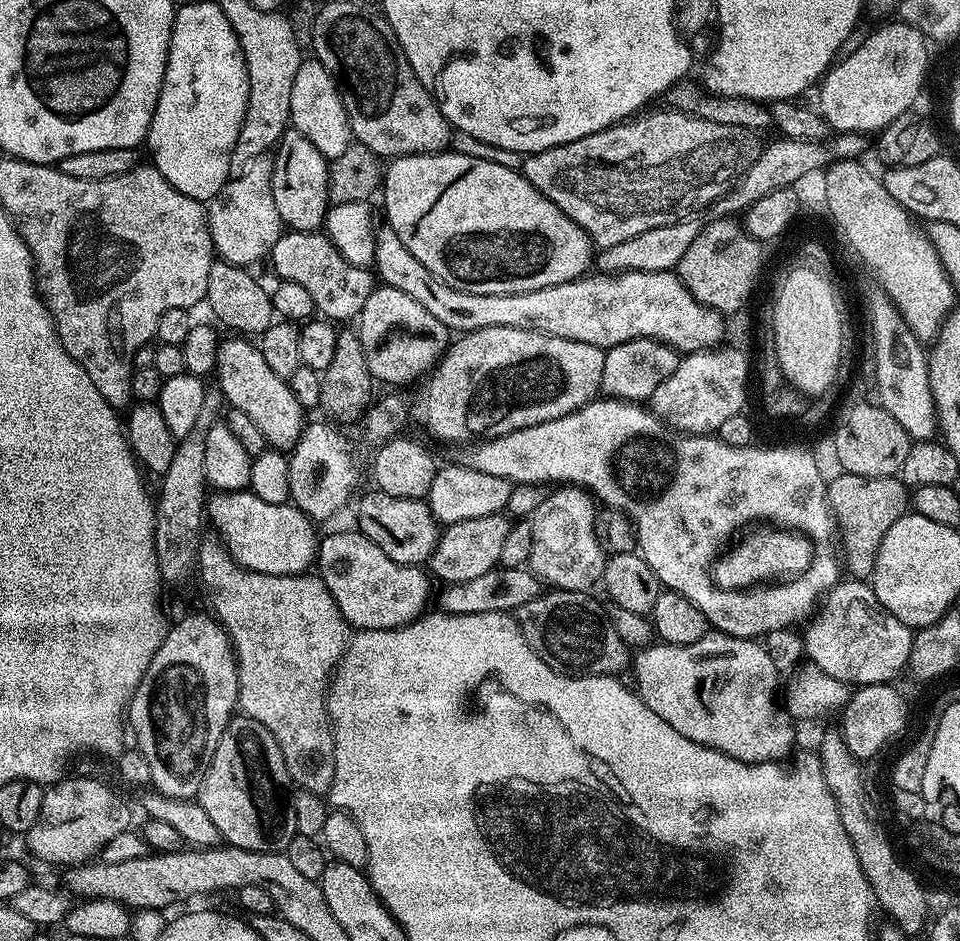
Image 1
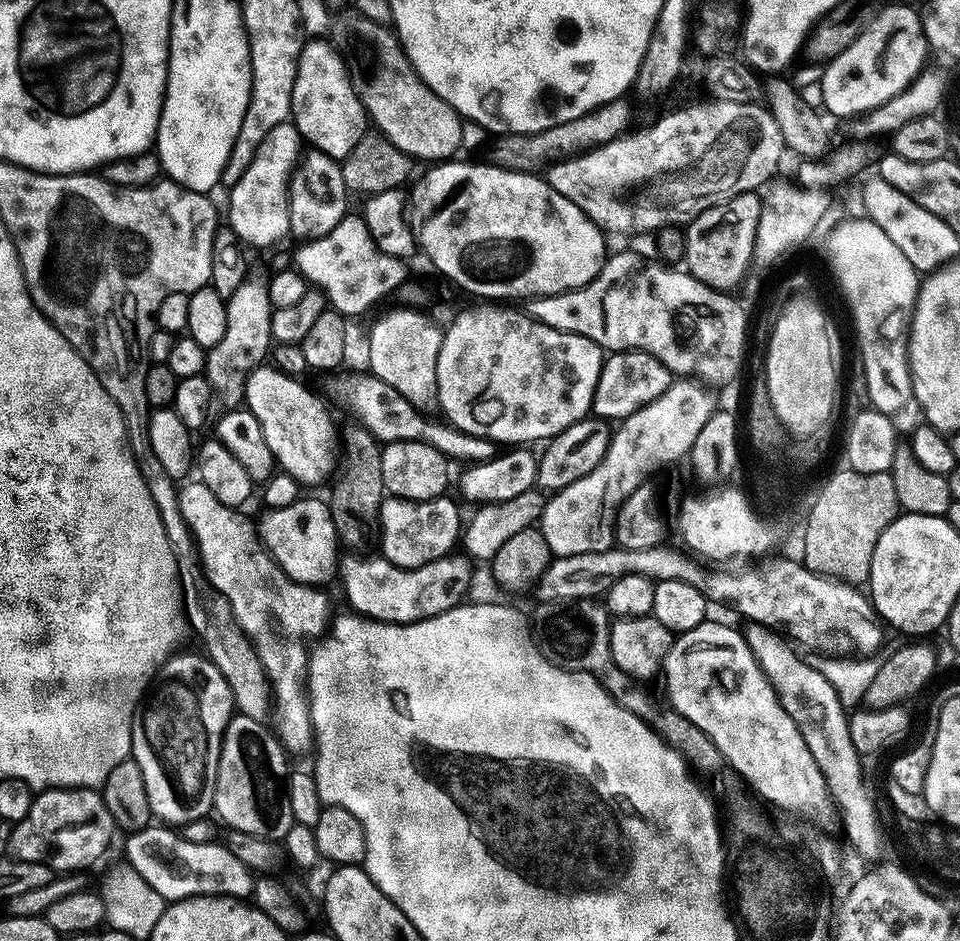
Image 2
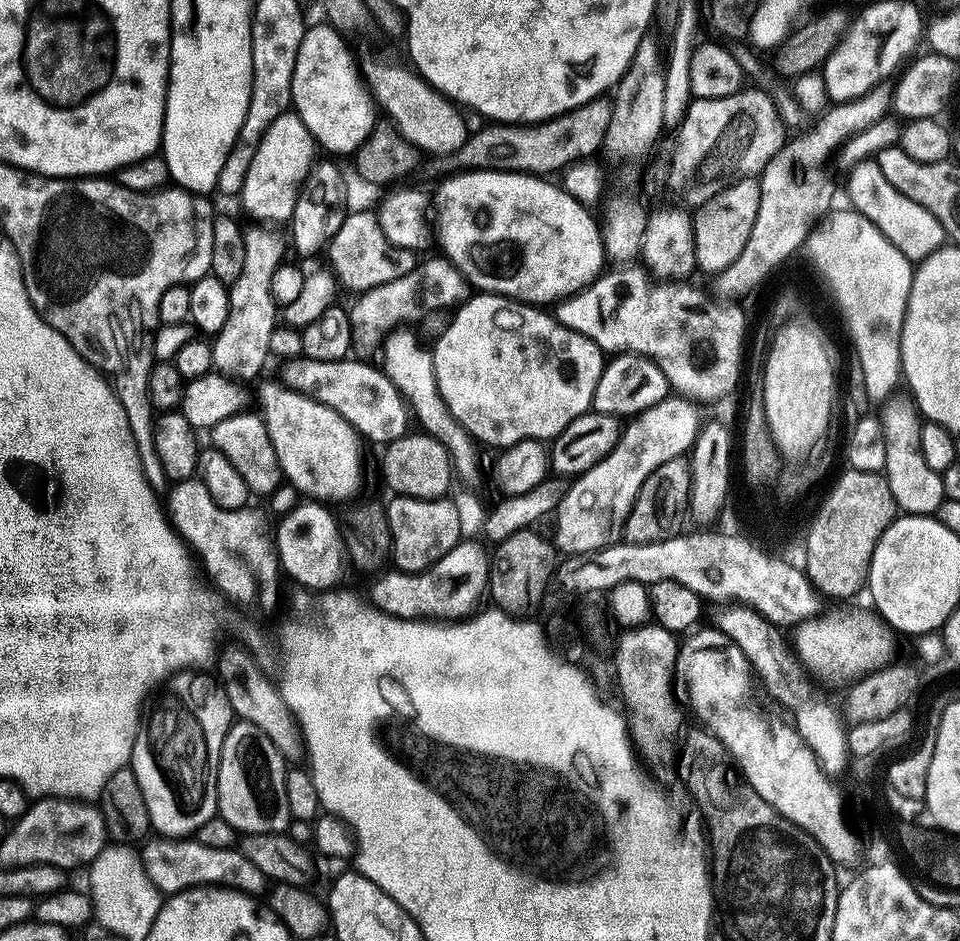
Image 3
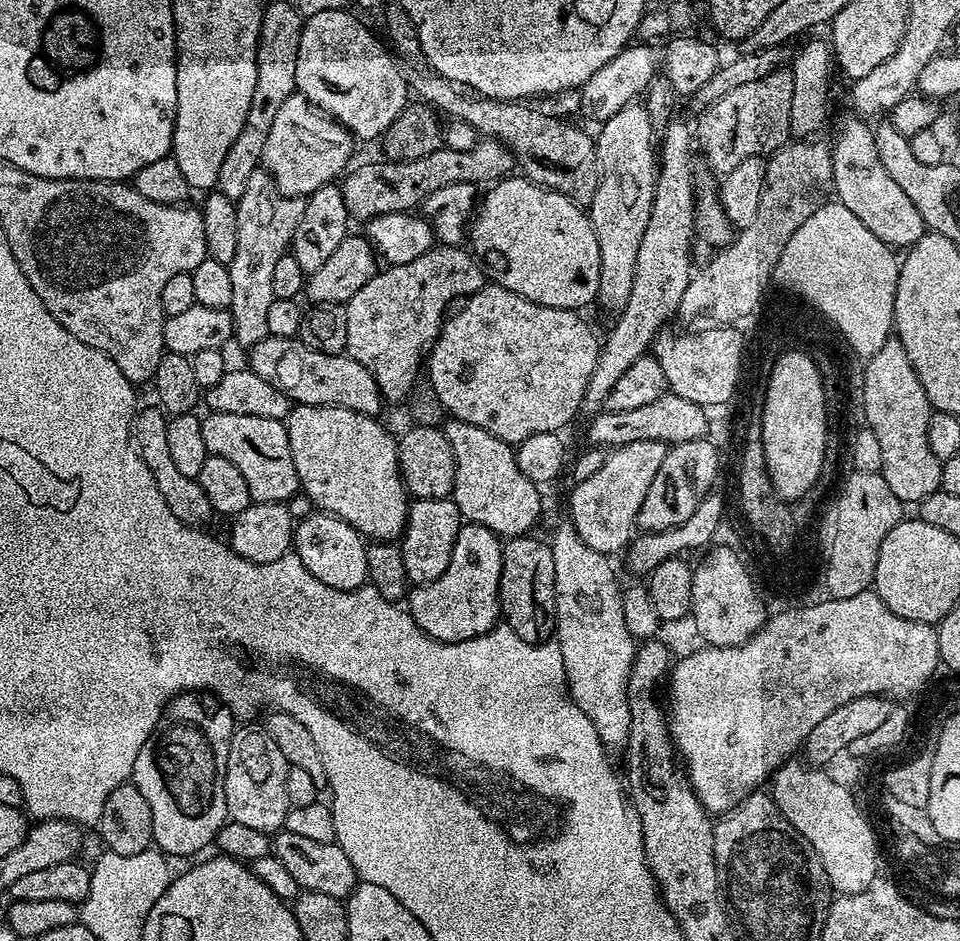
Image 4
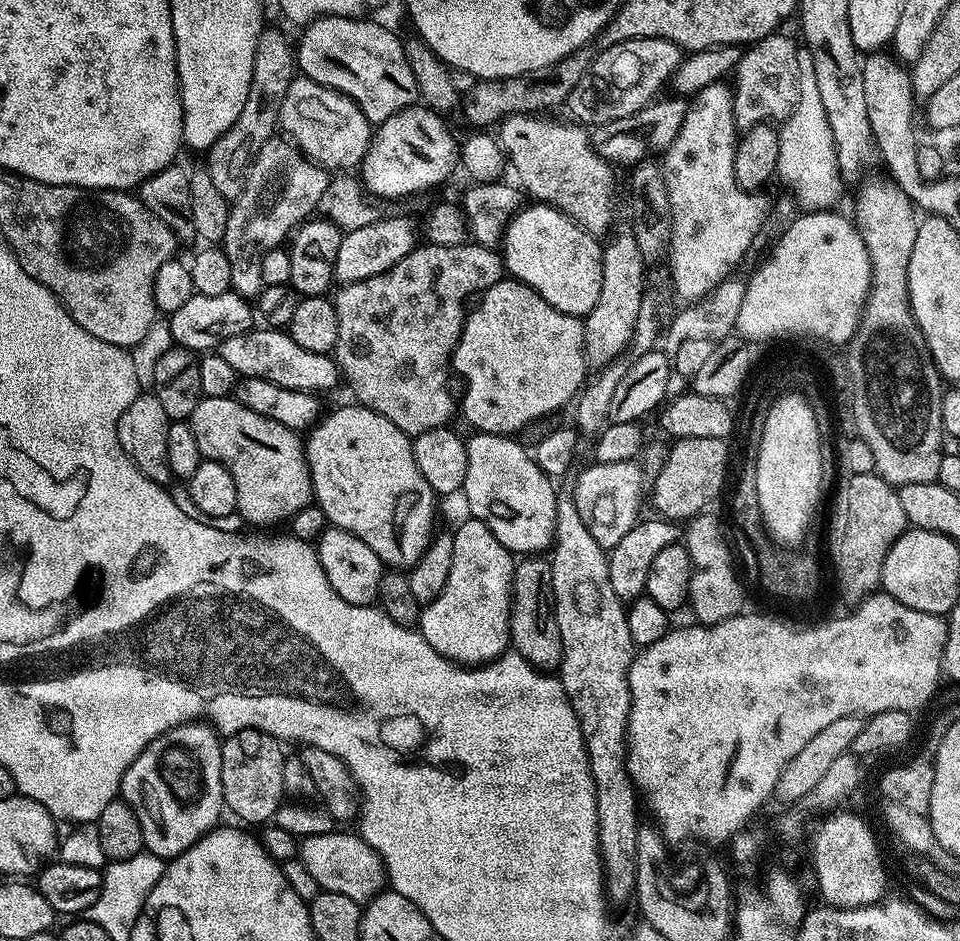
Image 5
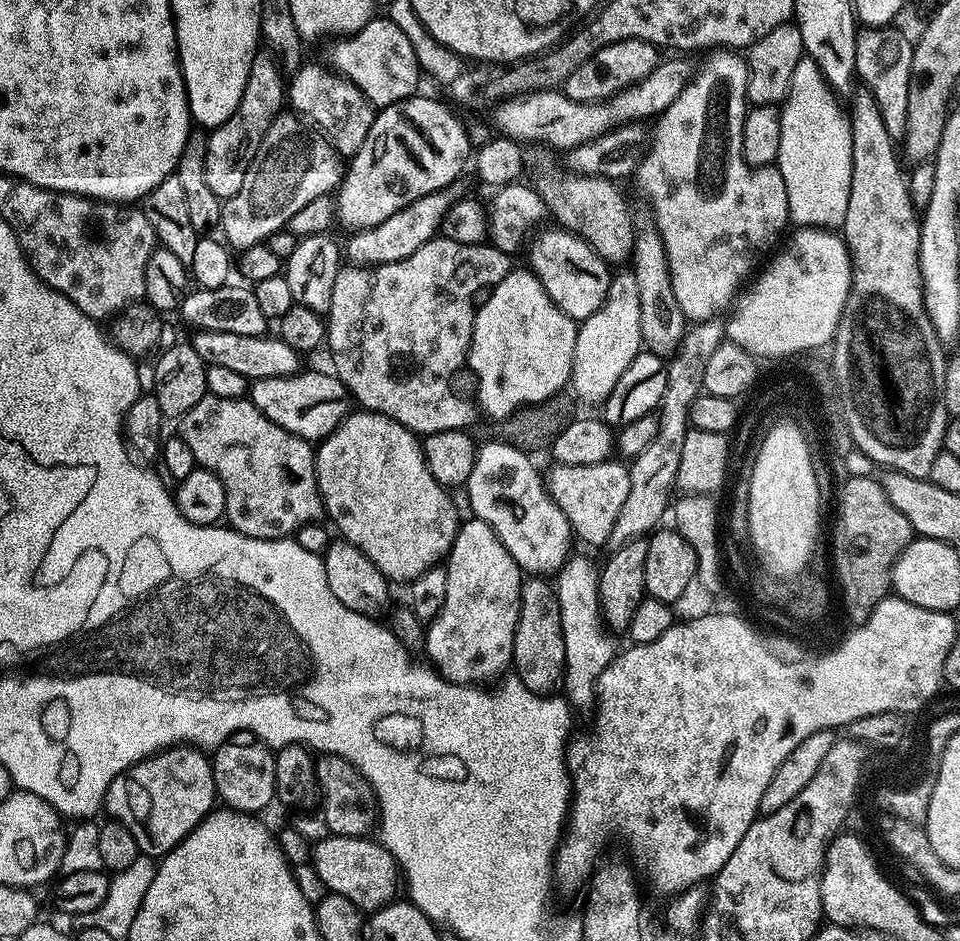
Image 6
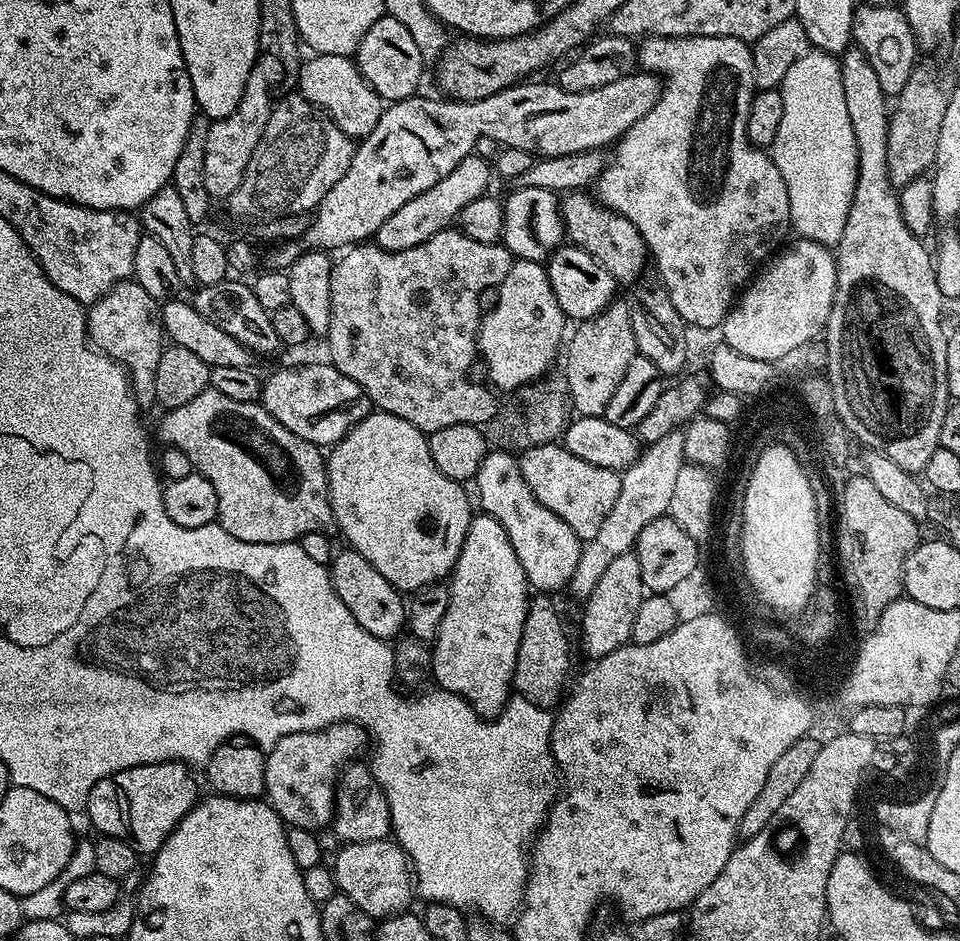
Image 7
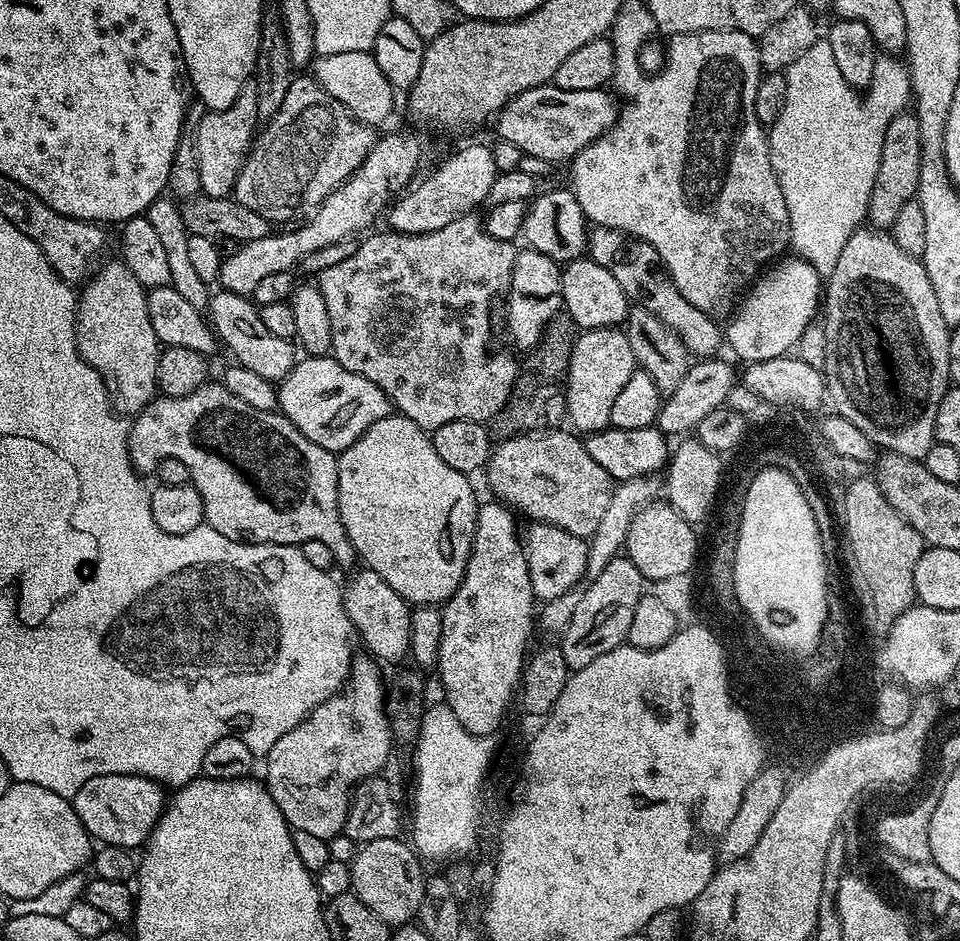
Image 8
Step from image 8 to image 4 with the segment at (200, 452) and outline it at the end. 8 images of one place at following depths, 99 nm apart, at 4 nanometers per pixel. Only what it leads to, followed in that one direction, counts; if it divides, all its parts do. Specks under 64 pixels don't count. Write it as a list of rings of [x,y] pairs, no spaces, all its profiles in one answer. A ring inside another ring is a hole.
[[[208,412],[200,421],[202,438],[206,442],[209,453],[221,456],[238,466],[242,478],[246,478],[246,486],[250,486],[250,498],[257,504],[282,504],[291,496],[301,491],[298,470],[294,470],[294,454],[290,454],[288,445],[288,425],[283,420],[274,418],[254,418],[250,414],[222,414]]]

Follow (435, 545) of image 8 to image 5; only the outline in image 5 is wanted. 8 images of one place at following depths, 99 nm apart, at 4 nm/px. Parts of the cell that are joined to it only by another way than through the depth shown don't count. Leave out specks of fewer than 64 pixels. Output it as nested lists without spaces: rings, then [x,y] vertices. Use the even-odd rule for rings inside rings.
[[[359,402],[351,403],[345,408],[334,409],[328,417],[325,415],[307,433],[306,451],[308,469],[312,475],[312,495],[326,514],[329,525],[346,530],[366,542],[366,546],[378,554],[381,565],[392,570],[411,570],[432,541],[432,523],[436,520],[438,497],[432,491],[430,482],[422,478],[418,462],[414,462],[409,436],[398,430],[390,418],[382,418],[382,414]]]

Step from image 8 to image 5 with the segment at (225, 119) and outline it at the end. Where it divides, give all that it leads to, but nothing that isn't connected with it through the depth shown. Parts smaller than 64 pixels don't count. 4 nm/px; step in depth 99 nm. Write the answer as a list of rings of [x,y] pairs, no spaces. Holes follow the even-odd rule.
[[[265,27],[264,31],[260,33],[254,54],[254,74],[250,82],[250,94],[246,94],[246,106],[242,106],[242,114],[238,114],[234,126],[230,126],[230,130],[226,130],[226,134],[222,134],[222,138],[218,138],[218,142],[214,142],[214,146],[207,149],[206,152],[206,156],[208,156],[206,170],[210,174],[216,189],[229,202],[234,202],[242,194],[242,190],[246,186],[248,168],[251,166],[253,158],[258,154],[258,150],[262,150],[264,143],[277,135],[282,98],[286,98],[286,90],[290,90],[290,82],[297,75],[297,72],[298,52],[294,47],[293,37],[291,40],[280,28]]]

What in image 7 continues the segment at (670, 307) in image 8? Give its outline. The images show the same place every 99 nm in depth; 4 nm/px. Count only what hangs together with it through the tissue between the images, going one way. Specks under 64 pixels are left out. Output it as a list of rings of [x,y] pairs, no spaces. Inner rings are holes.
[[[573,190],[563,197],[560,201],[560,212],[564,215],[564,231],[567,239],[573,245],[584,248],[588,251],[600,265],[606,270],[606,274],[610,274],[617,285],[632,284],[644,272],[644,267],[649,267],[650,253],[648,251],[648,243],[642,238],[642,234],[634,226],[634,222],[630,222],[622,214],[610,211],[604,207],[599,200],[593,198],[587,191]]]

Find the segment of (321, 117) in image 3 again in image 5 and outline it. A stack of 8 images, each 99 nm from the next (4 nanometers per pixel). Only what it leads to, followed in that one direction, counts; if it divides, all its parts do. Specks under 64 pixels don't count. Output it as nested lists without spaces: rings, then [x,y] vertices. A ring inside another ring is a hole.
[[[322,16],[298,36],[298,68],[305,76],[349,96],[373,126],[417,103],[420,91],[406,62],[404,40],[388,28],[354,16]]]

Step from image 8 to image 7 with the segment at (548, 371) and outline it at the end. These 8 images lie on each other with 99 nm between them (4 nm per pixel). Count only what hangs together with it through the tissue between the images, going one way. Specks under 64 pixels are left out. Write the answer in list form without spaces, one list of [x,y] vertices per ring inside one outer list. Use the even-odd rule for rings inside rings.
[[[549,375],[530,384],[523,384],[499,405],[496,417],[483,429],[493,449],[509,454],[523,454],[543,444],[555,444],[563,437],[570,423],[568,381]]]

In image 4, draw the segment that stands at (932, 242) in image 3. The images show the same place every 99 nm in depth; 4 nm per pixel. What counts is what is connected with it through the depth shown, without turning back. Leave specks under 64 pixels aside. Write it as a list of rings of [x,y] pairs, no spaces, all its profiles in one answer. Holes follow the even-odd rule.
[[[855,118],[848,120],[840,128],[836,136],[836,144],[831,145],[832,150],[832,187],[835,199],[870,234],[893,249],[907,250],[917,244],[925,234],[924,219],[918,210],[914,210],[914,202],[906,198],[906,193],[900,189],[886,174],[886,166],[882,166],[882,158],[878,158],[878,146],[873,125],[867,119]]]

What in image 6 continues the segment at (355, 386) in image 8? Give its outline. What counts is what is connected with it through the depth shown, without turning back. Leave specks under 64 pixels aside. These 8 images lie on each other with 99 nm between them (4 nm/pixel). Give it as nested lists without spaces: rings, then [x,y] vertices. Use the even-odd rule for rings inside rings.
[[[302,370],[295,376],[253,380],[247,399],[258,410],[262,410],[262,414],[266,414],[270,422],[309,442],[326,439],[350,415],[348,389],[336,375],[328,373],[327,376],[324,372]]]

